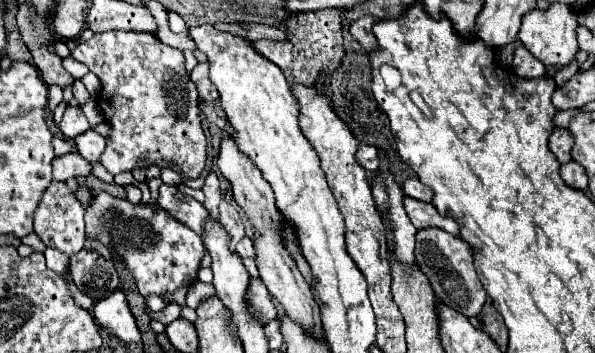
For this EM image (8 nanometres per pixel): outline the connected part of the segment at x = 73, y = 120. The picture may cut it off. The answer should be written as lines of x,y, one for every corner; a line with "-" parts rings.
68,106
66,112
64,112
64,116
62,116
62,122
60,122
60,130
64,132
64,136
76,138
78,134
86,132
88,128
90,128
90,124
88,124
82,108
80,106
76,106
76,108

